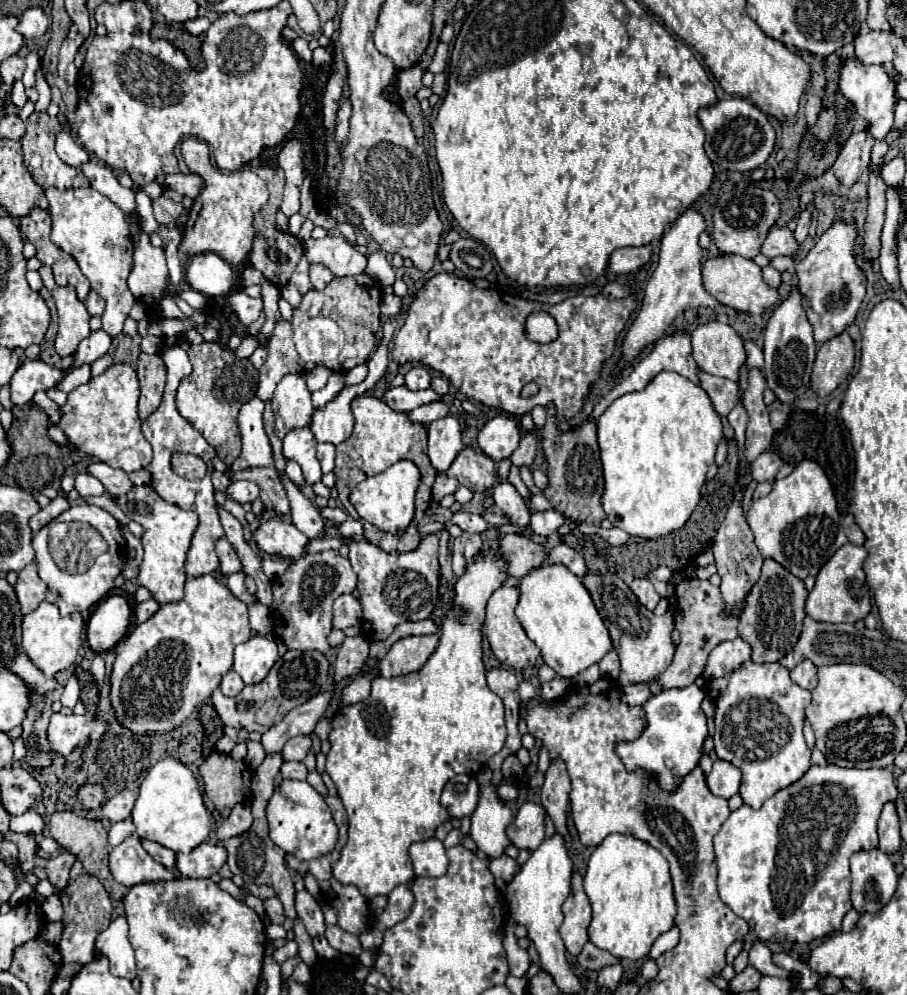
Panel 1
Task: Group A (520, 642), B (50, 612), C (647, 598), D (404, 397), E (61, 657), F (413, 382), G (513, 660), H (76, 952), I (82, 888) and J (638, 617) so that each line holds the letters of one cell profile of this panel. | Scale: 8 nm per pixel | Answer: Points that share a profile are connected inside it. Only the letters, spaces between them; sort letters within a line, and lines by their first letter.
A G
B E
C
D
F
H I
J

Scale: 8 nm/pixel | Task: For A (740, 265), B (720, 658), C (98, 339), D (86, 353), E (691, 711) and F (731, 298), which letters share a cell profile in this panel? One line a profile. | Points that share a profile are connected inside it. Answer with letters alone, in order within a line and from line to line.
A F
B
C D
E

